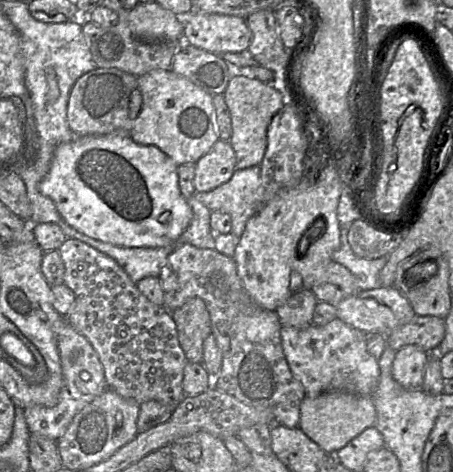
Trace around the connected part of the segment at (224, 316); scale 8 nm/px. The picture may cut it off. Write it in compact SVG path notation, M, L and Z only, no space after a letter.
M183 244L168 256L159 278L164 292L164 307L168 311L174 311L194 297L201 298L206 305L210 315L212 334L223 356L220 371L212 378L212 387L247 405L269 408L273 412L275 425L298 427L300 404L306 397L306 391L302 383L294 377L284 354L281 341L282 324L276 311L261 307L251 298L238 275L234 258L221 254L216 249Z

